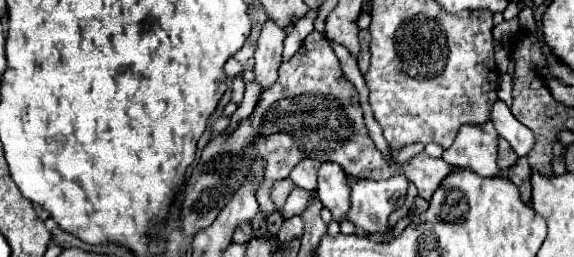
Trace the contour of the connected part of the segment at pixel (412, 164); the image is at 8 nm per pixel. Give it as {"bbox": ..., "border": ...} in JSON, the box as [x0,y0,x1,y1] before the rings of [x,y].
{"bbox":[401,153,453,201],"border":[[[419,153],[407,165],[401,165],[401,173],[417,187],[419,197],[427,201],[451,169],[453,165],[447,165],[443,159],[431,159],[425,153]]]}

